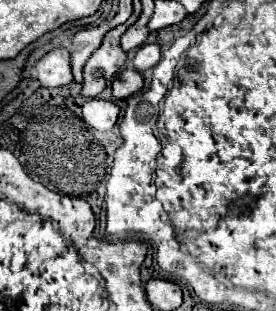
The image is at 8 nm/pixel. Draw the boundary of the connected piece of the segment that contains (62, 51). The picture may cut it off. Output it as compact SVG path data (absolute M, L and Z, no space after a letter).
M56 48L44 54L36 64L36 78L42 86L64 86L70 84L72 72L70 72L70 56L66 48Z

